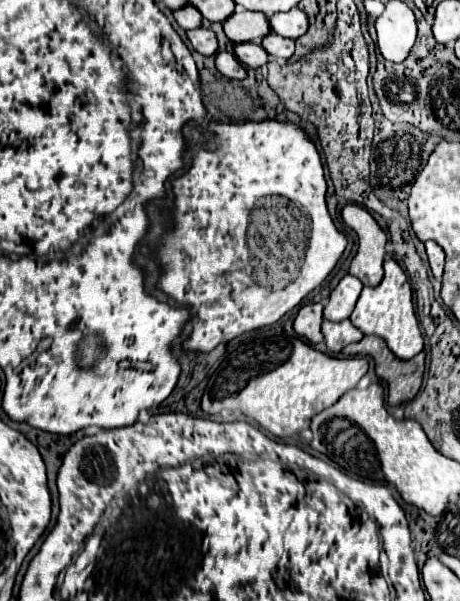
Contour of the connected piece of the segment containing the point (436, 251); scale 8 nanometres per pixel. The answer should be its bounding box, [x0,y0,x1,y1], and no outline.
[424,240,444,280]

